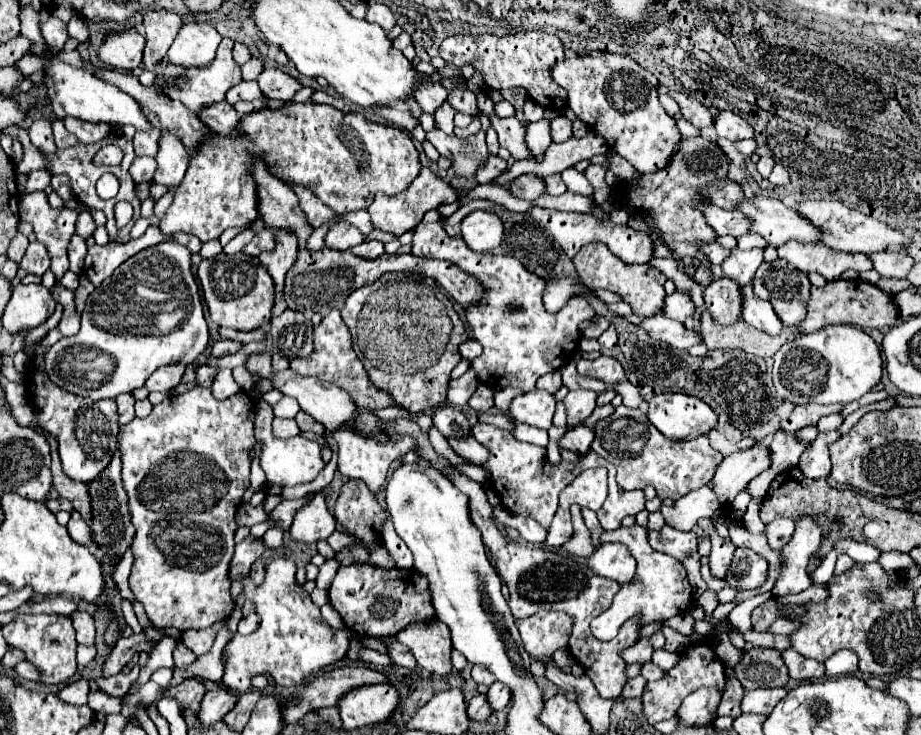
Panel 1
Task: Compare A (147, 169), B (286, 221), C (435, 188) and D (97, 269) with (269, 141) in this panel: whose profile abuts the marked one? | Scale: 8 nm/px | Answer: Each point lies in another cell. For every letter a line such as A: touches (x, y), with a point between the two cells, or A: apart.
A: apart
B: touches (257, 181)
C: touches (397, 193)
D: touches (163, 233)

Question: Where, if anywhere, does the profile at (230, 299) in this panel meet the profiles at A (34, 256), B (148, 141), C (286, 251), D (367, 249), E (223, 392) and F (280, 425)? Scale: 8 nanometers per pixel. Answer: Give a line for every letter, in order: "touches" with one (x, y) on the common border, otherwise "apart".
A: apart
B: apart
C: touches (270, 277)
D: apart
E: apart
F: apart

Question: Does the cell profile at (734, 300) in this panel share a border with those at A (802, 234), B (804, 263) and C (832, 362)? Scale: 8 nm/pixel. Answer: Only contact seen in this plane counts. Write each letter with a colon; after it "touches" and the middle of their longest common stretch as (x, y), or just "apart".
A: apart
B: apart
C: apart

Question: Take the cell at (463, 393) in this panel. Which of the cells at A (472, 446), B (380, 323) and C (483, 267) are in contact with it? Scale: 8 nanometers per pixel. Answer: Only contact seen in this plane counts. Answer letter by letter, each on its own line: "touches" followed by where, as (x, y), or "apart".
A: apart
B: touches (446, 391)
C: touches (475, 374)

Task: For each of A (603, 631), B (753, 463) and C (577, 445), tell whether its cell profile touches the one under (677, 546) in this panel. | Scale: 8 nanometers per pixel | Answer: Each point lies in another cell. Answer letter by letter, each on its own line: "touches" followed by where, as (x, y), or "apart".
A: touches (677, 560)
B: apart
C: apart

